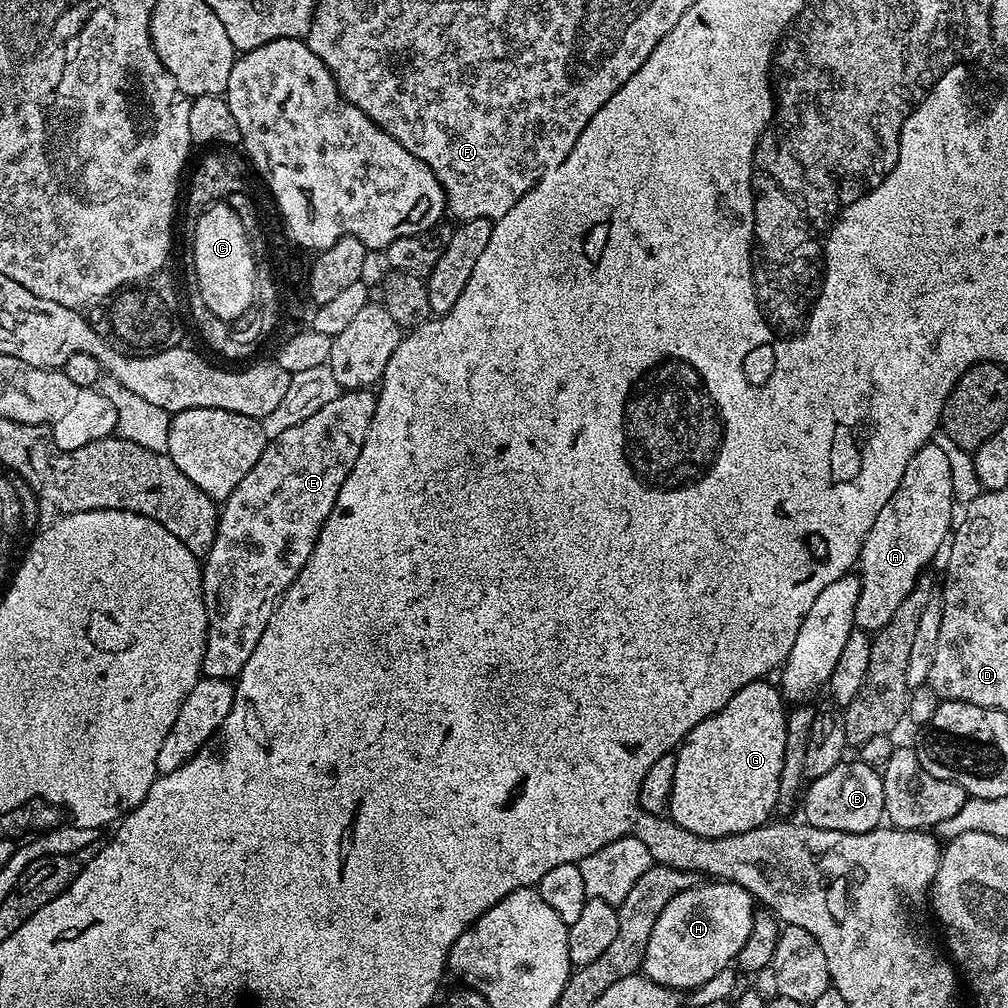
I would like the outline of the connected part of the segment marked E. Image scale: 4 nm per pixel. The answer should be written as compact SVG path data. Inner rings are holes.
M341 391L340 396L320 410L314 410L304 421L267 441L262 458L254 462L250 474L246 474L223 501L216 521L216 537L212 549L203 557L200 573L208 619L204 676L232 680L239 676L242 666L246 666L246 658L254 654L254 646L258 646L258 638L262 638L270 614L284 597L284 591L296 581L302 566L306 566L318 542L318 534L326 518L330 518L330 510L334 510L342 482L346 482L346 474L350 474L354 462L358 462L358 453L362 450L362 442L366 442L366 430L370 430L375 409L375 391Z

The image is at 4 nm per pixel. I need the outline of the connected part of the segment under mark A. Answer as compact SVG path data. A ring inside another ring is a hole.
M926 443L914 454L914 458L910 458L910 462L906 466L906 474L902 474L902 482L898 486L898 490L894 490L890 502L886 502L886 506L882 506L878 518L874 518L874 526L870 526L870 534L866 534L864 539L858 561L860 593L858 594L858 606L854 610L856 628L859 631L875 634L882 626L886 626L886 622L890 622L890 618L894 618L894 610L898 610L898 606L902 606L906 594L910 594L910 590L914 590L917 580L921 579L923 572L920 571L939 552L941 555L954 528L952 504L954 505L954 497L950 478L950 458L946 458L946 454L936 443Z

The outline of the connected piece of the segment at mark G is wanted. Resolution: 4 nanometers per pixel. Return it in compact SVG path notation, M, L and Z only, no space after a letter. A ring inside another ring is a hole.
M762 679L742 686L722 710L698 722L684 737L675 753L674 786L667 811L672 823L682 830L704 840L717 840L769 823L771 816L768 815L773 815L778 798L778 774L782 774L782 754L788 737L788 712L781 689L775 683L768 683L772 682Z

